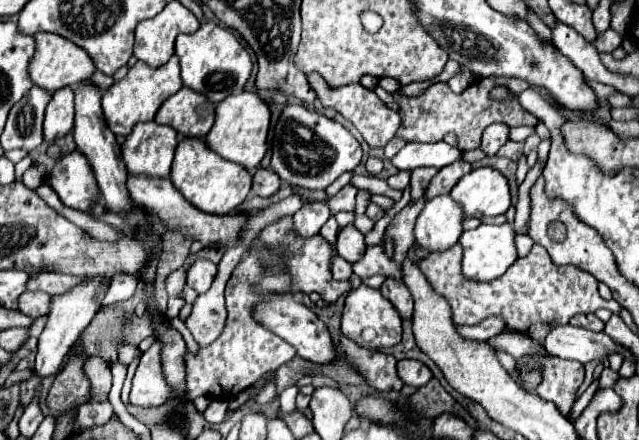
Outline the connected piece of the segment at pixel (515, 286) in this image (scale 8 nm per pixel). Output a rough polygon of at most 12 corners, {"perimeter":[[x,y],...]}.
{"perimeter":[[461,246],[417,268],[455,324],[501,316],[541,346],[575,314],[623,306],[543,246],[493,282],[461,278]]}

